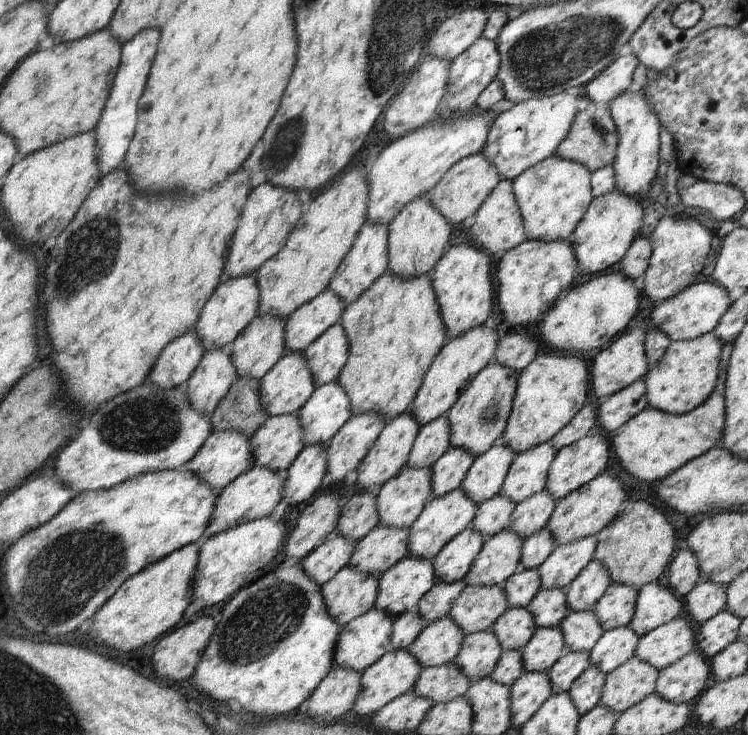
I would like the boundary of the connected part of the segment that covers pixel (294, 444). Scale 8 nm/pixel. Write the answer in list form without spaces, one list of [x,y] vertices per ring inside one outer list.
[[[282,414],[269,418],[250,437],[254,466],[285,472],[305,448],[304,430],[298,414]]]

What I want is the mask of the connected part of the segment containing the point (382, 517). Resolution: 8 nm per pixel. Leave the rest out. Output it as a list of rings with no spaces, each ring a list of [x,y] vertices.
[[[404,466],[398,475],[376,491],[376,511],[382,527],[410,529],[431,497],[431,467]]]

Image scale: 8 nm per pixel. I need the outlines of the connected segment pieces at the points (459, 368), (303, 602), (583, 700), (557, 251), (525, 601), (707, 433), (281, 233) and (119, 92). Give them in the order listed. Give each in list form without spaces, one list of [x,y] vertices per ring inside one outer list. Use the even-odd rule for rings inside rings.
[[[485,324],[467,331],[464,335],[446,342],[437,358],[425,375],[422,387],[418,390],[408,412],[422,427],[441,418],[451,410],[469,383],[494,362],[499,336],[493,326]]]
[[[280,565],[274,572],[247,583],[222,608],[208,647],[194,672],[196,688],[222,704],[236,700],[242,710],[256,716],[260,716],[260,712],[266,717],[294,712],[333,670],[341,628],[327,614],[320,587],[303,572],[300,565],[291,568]]]
[[[589,667],[567,691],[580,717],[599,705],[605,680],[604,672],[600,672],[597,667]]]
[[[567,240],[522,242],[497,258],[493,276],[500,291],[497,301],[506,321],[527,325],[540,320],[554,305],[560,292],[566,291],[579,273],[573,247]]]
[[[519,569],[500,585],[510,607],[525,608],[541,589],[537,569]]]
[[[732,343],[723,346],[716,387],[701,406],[682,415],[669,414],[647,407],[620,428],[620,432],[612,440],[612,450],[618,464],[630,476],[642,482],[655,483],[656,480],[663,480],[674,470],[685,466],[686,462],[718,446],[723,434],[725,420],[723,393],[732,350]]]
[[[265,181],[252,189],[252,192],[248,194],[246,206],[242,210],[238,228],[232,236],[226,266],[224,266],[224,279],[256,272],[262,264],[278,254],[282,246],[286,244],[290,232],[299,224],[303,216],[301,205],[296,191],[275,186],[272,182]]]
[[[142,30],[132,40],[124,42],[120,66],[114,78],[110,96],[102,110],[102,116],[94,128],[96,134],[96,146],[98,146],[98,168],[101,177],[110,174],[123,165],[126,152],[134,137],[137,120],[137,106],[144,90],[147,79],[156,56],[156,44],[158,44],[158,30]]]

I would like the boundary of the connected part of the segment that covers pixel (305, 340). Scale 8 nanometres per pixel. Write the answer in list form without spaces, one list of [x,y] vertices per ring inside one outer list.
[[[330,288],[300,306],[285,320],[286,352],[305,352],[330,326],[340,322],[344,310],[341,299]]]

